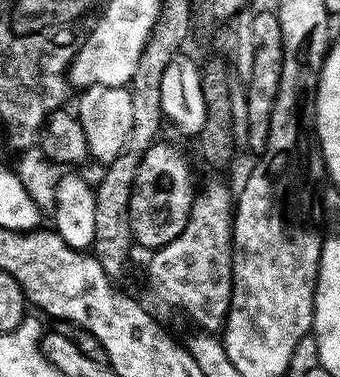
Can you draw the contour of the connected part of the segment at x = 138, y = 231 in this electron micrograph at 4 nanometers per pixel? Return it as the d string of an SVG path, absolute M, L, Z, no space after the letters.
M151 143L140 158L129 197L128 213L133 240L147 249L165 247L174 241L190 217L193 198L192 179L188 176L183 157L168 143Z

